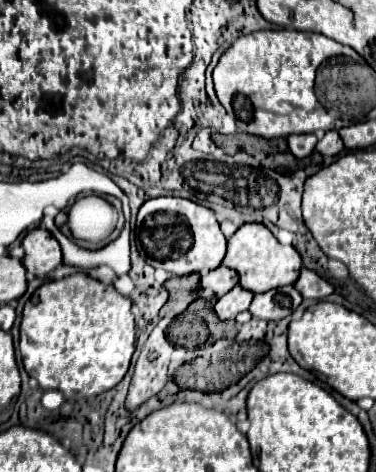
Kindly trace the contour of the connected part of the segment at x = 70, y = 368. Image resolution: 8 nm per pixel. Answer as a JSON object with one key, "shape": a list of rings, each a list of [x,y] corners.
{"shape":[[[79,271],[63,279],[43,283],[29,299],[29,307],[23,307],[21,319],[21,343],[19,351],[23,367],[29,377],[47,391],[61,391],[65,399],[73,397],[95,397],[113,389],[127,373],[131,355],[135,351],[135,321],[131,315],[131,301],[115,291],[113,285],[103,285],[91,275]]]}

